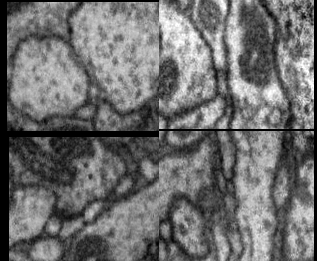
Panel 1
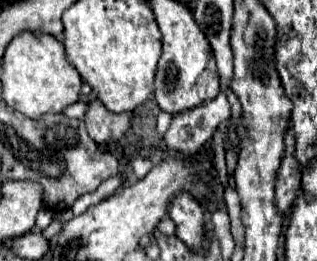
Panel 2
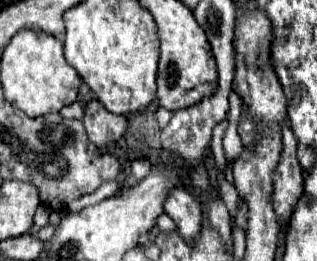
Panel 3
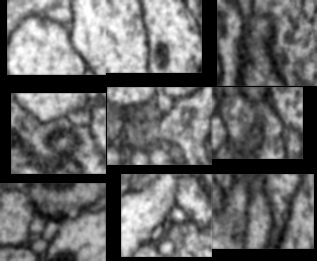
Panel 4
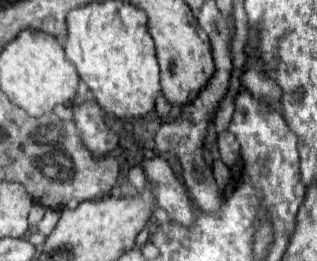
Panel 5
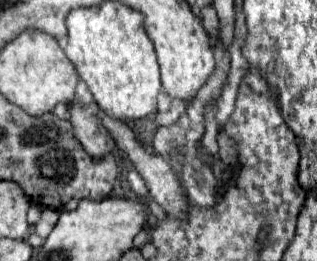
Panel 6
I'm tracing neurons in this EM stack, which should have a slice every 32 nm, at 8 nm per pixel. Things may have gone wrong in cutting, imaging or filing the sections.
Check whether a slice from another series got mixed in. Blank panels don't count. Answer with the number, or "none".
none

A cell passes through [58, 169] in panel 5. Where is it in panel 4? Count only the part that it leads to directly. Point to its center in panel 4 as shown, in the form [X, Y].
[58, 159]

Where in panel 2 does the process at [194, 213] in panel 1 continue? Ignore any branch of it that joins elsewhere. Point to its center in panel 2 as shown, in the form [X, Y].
[187, 213]

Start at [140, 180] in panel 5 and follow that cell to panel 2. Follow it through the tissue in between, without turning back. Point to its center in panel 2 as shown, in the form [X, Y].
[142, 166]

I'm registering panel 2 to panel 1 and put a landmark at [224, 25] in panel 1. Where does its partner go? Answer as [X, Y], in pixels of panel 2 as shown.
[227, 27]

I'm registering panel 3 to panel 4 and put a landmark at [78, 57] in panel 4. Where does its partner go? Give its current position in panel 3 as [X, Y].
[72, 70]

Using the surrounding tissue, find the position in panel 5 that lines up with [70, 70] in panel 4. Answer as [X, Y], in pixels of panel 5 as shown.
[64, 83]

